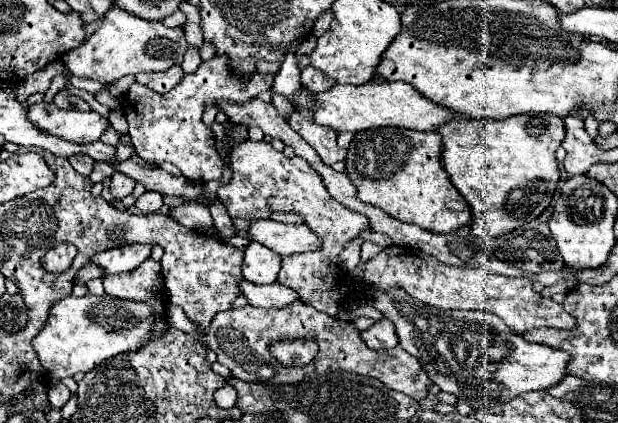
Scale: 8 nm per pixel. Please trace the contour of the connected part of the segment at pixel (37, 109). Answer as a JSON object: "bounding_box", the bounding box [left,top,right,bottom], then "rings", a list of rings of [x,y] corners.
{"bounding_box":[27,103,107,145],"rings":[[[33,103],[27,107],[27,119],[45,133],[55,137],[89,145],[101,137],[107,129],[107,121],[95,111],[77,111],[77,109],[59,109],[55,103]]]}

